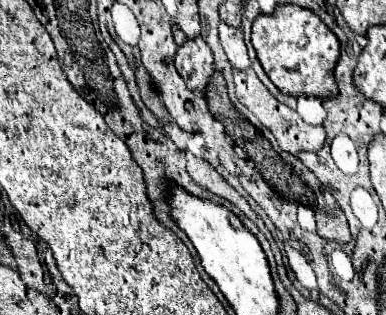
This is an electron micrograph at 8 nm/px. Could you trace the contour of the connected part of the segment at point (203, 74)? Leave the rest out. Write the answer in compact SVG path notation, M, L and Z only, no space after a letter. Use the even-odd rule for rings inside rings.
M201 37L187 39L177 49L175 65L185 85L191 91L203 93L209 83L209 77L213 75L213 53L209 51L207 43Z

